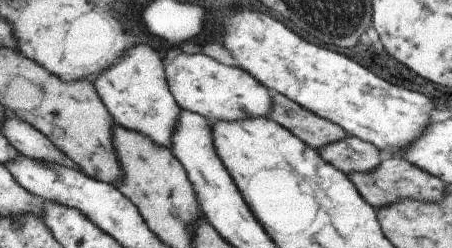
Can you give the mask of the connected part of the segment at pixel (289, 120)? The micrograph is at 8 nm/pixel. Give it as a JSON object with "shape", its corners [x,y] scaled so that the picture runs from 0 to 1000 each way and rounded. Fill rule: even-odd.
{"shape":[[[606,371],[602,415],[600,476],[699,609],[768,548],[741,496],[677,448],[624,379]]]}

